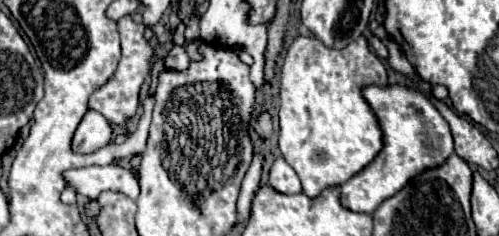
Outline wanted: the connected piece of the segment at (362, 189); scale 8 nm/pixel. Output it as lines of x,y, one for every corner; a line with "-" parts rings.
372,84
362,88
362,96
380,124
384,148
366,168
362,168
340,186
340,200
354,212
372,214
386,198
402,190
410,178
418,176
424,170
442,166
454,154
454,144
448,122
420,90
400,84

